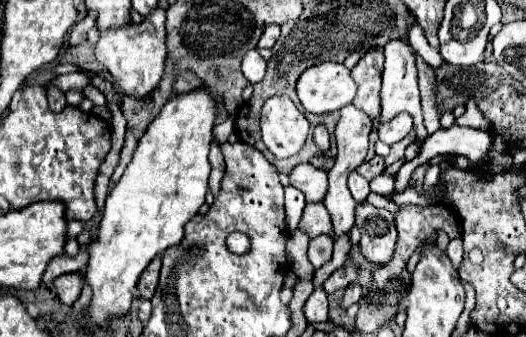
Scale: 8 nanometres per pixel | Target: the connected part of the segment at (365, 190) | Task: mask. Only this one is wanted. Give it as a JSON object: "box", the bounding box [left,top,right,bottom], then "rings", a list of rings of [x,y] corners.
{"box":[349,170,369,202],"rings":[[[353,170],[351,174],[349,174],[349,190],[351,190],[351,196],[357,200],[357,202],[363,202],[363,200],[367,200],[367,196],[369,196],[369,182],[357,172],[357,170]]]}

